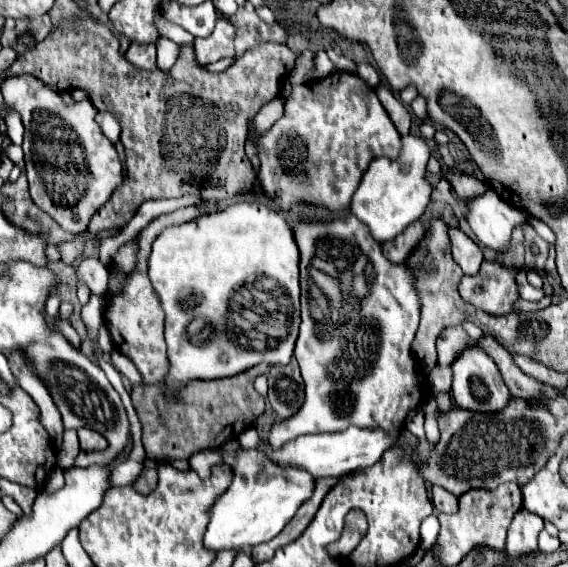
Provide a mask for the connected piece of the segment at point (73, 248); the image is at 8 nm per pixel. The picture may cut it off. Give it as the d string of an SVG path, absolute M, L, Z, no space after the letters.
M76 237L76 239L72 239L72 241L68 241L68 243L62 243L60 245L60 253L62 253L62 261L64 263L68 263L68 265L74 265L74 261L82 255L82 251L84 251L84 243L86 243L86 239L84 237Z

